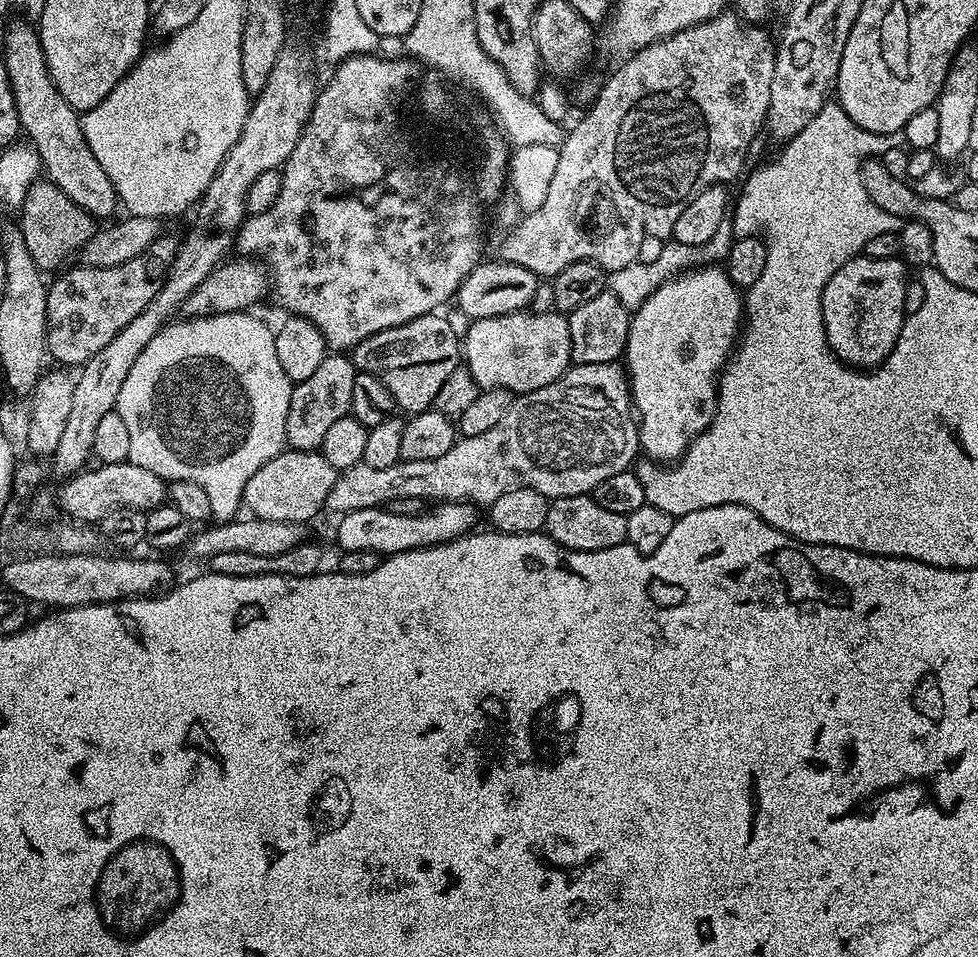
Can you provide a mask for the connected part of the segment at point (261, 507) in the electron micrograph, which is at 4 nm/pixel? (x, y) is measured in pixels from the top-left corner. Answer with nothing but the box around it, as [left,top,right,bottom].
[242,450,338,524]

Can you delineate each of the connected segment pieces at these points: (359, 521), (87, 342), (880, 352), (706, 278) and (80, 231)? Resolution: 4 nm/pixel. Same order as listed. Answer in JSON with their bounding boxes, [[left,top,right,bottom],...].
[[336,500,477,554],[47,234,177,366],[822,256,910,370],[622,267,745,462],[20,178,98,274]]

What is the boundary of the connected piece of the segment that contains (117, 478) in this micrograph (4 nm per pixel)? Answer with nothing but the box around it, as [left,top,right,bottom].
[58,463,166,526]

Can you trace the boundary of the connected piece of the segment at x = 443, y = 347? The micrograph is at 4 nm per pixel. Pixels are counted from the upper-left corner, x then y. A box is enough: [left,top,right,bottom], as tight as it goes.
[350,314,462,414]

